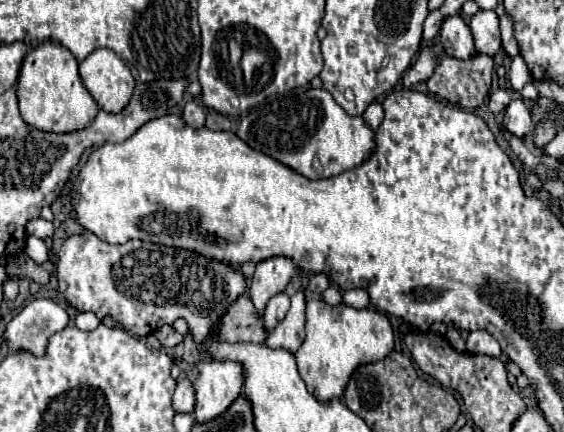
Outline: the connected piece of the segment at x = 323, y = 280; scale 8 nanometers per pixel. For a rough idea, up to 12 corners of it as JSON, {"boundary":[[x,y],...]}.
{"boundary":[[323,273],[309,279],[307,289],[321,295],[329,287],[329,279]]}

